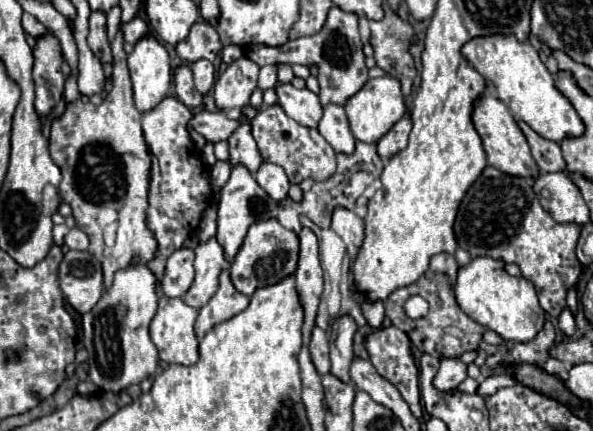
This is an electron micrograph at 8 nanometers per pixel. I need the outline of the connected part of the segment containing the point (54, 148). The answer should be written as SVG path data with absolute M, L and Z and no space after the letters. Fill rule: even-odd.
M117 31L111 47L113 89L101 105L83 105L81 99L69 103L65 113L51 123L49 135L49 153L63 175L59 185L61 199L71 205L77 227L87 233L91 241L89 253L93 253L103 265L105 289L113 283L115 271L133 265L135 257L137 265L149 263L157 249L157 241L145 223L151 157L143 139L141 113L133 103L121 31ZM107 223L117 223L117 239L113 247L107 247L103 241L103 229Z

